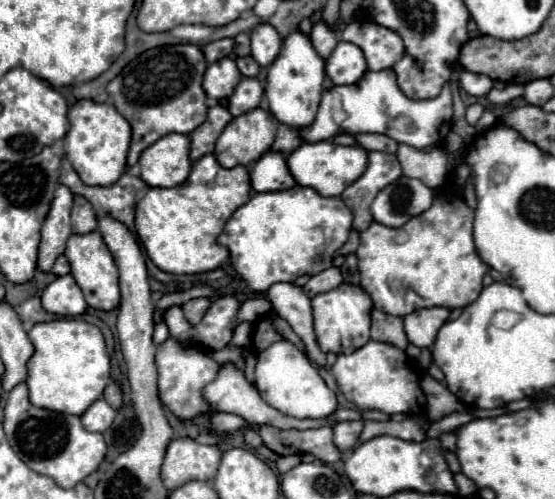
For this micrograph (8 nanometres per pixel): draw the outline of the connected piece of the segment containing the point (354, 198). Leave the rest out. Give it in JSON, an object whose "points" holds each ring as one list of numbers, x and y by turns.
{"points":[[379,151,369,153,369,163,367,163,365,173,355,183,351,183,341,195,345,205,355,215,353,229,365,231,373,223,373,217,369,211,371,201,383,187,387,187,399,177,401,177,401,167,395,155,385,155]]}

